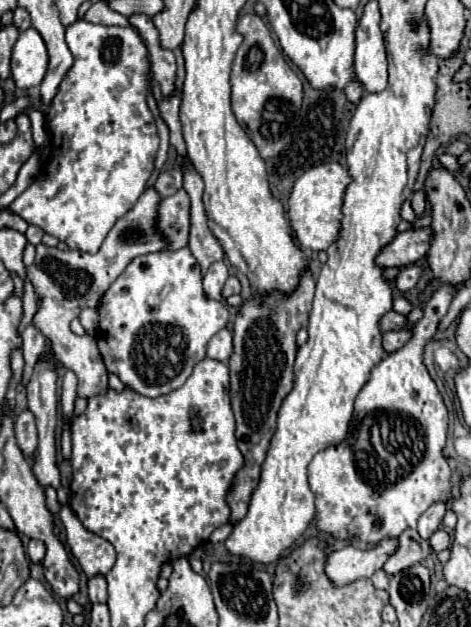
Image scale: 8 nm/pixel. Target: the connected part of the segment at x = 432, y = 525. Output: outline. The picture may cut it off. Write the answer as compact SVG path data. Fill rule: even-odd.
M432 503L428 507L428 511L418 519L418 533L420 533L420 537L428 539L442 525L444 513L446 513L446 503Z

